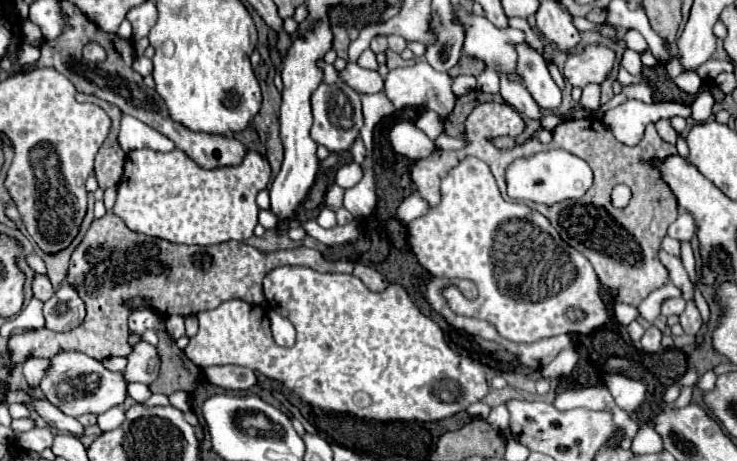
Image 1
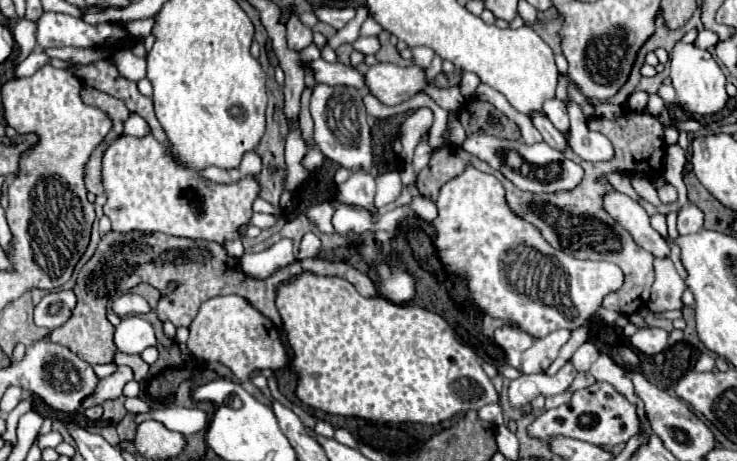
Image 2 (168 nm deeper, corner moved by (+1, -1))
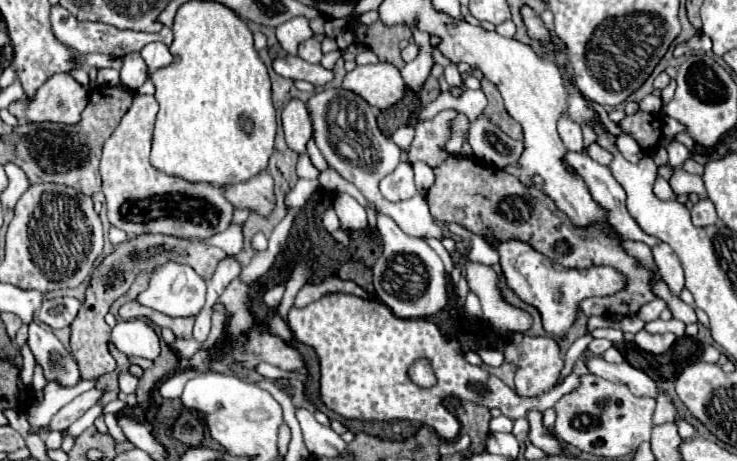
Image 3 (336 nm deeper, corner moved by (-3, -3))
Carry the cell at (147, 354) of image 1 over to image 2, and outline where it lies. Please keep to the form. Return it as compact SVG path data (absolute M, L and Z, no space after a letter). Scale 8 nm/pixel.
M117 366L117 370L99 380L97 382L97 390L93 390L93 394L89 394L89 398L85 398L85 402L81 402L81 408L91 408L97 404L103 404L105 400L115 400L123 395L123 386L133 380L133 370L129 370L129 366Z

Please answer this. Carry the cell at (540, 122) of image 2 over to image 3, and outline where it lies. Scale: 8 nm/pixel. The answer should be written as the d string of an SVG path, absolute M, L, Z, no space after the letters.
M567 150L565 160L567 160L567 164L571 164L571 166L577 170L577 174L585 180L585 184L587 184L587 188L589 188L593 200L605 210L609 224L621 234L621 238L633 240L633 242L643 242L643 244L647 244L649 248L653 248L653 246L659 244L659 240L653 238L653 236L649 236L649 234L645 234L645 232L639 228L639 224L635 222L635 218L629 214L627 202L625 202L625 200L627 200L627 194L625 194L625 190L621 188L621 184L613 178L613 174L611 174L611 170L609 170L607 166L601 166L601 164L597 164L595 160L591 160L587 154L583 154L583 152L573 152L573 150Z

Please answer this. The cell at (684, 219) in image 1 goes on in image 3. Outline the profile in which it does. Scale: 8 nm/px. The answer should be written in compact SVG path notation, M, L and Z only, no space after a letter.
M699 200L693 208L691 208L691 220L695 226L711 226L717 224L717 212L711 200Z

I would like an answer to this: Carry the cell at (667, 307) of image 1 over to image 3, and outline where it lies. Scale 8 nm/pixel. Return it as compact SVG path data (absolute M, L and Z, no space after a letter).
M667 244L653 246L651 250L653 250L653 260L661 274L661 280L667 284L673 296L679 296L681 290L685 288L685 278L683 278L683 268L677 254Z

